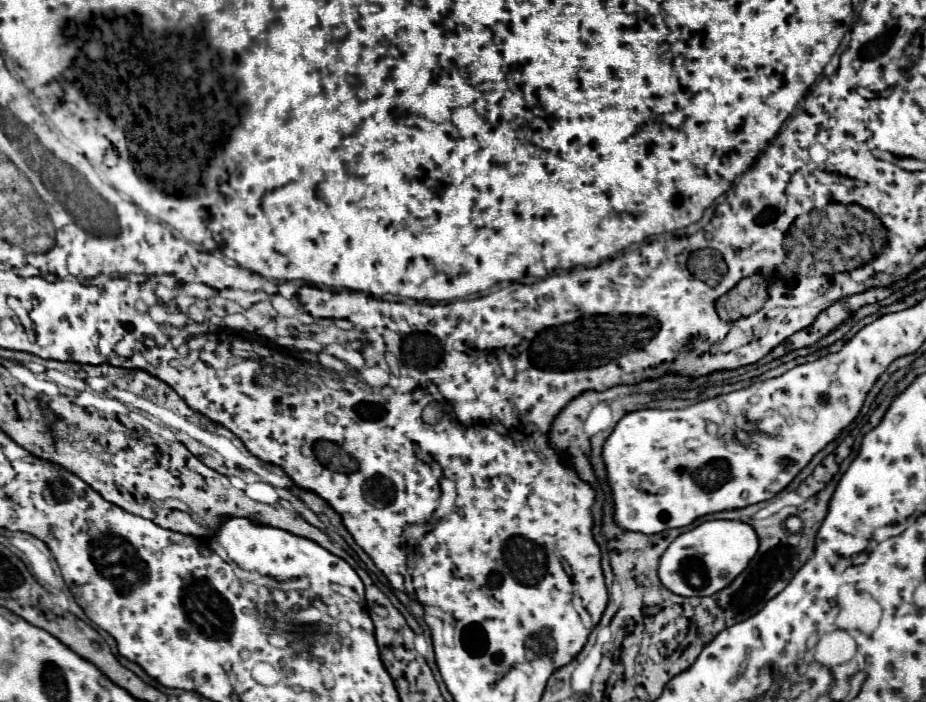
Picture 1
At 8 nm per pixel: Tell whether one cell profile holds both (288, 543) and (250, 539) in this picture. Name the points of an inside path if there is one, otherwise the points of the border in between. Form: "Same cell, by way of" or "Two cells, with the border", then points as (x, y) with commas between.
Same cell, by way of (290, 547)

